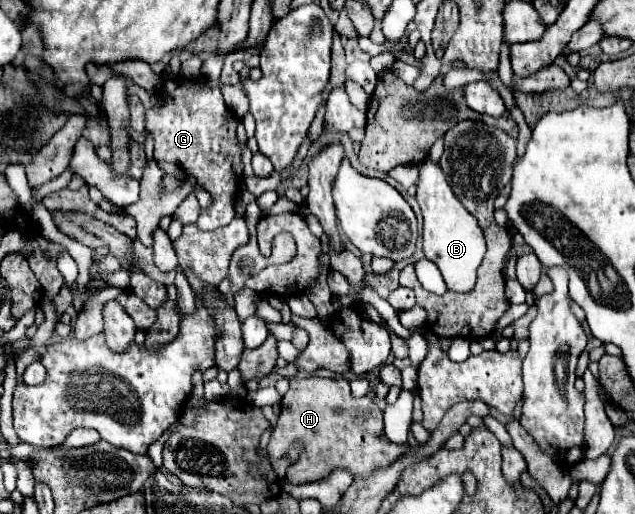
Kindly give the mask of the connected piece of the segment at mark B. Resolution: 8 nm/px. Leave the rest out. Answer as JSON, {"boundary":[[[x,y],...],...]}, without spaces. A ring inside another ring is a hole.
{"boundary":[[[429,158],[419,164],[417,202],[423,214],[423,250],[425,258],[437,264],[445,284],[453,292],[469,292],[477,280],[477,268],[485,256],[485,238],[479,222],[459,204],[443,170]]]}

